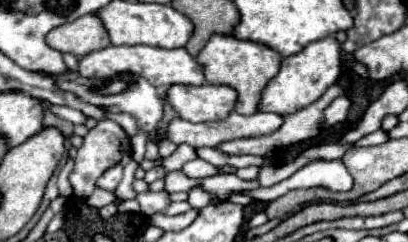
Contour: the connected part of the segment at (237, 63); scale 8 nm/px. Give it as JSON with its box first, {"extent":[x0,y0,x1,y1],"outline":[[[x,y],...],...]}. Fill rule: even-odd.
{"extent":[196,34,282,114],"outline":[[[214,34],[206,42],[204,50],[200,50],[196,60],[198,64],[202,64],[208,84],[226,84],[226,86],[232,86],[236,92],[240,92],[238,102],[236,102],[238,114],[258,112],[262,90],[278,74],[280,64],[282,64],[282,56],[264,44],[246,42],[234,36],[220,36],[220,34]]]}

